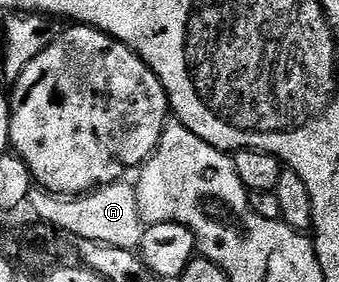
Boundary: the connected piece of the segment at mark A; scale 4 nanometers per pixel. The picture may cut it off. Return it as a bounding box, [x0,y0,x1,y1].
[25,181,144,250]

